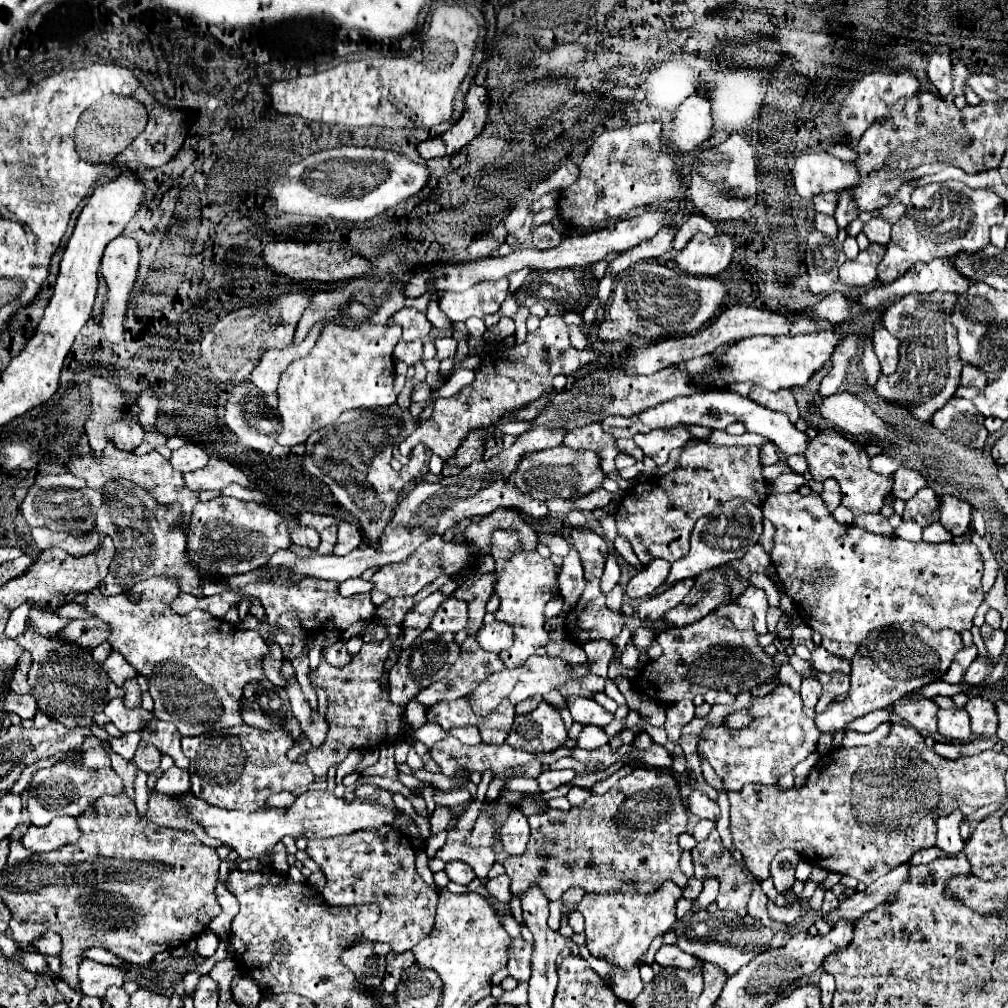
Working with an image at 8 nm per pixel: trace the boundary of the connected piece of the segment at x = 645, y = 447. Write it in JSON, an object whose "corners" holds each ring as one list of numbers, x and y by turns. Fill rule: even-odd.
{"corners":[[680,426,672,430,654,430,650,434,636,434,634,442,636,446,642,448,644,456,652,458,658,466,662,466,668,460,668,452,674,448,682,448,690,438,692,434,688,432,688,428]]}

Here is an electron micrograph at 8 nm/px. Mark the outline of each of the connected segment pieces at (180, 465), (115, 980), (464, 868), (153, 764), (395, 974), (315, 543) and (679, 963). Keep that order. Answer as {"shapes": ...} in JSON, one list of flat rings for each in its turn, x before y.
{"shapes":[[[184,444,182,448,174,450,172,458,170,458,174,470,178,470,182,474,204,468,208,464,208,460,210,460,210,456,196,444]],[[82,960,80,962,80,970,78,970,78,978,80,978,80,988,82,994,86,996,98,996,102,998,108,986,122,986,122,972,116,966,106,966,106,964,98,964,94,960]],[[458,860,448,862,446,868,444,868,444,872,446,872,446,876,450,878,450,882,458,882,458,884,470,884,470,882,476,878,474,870,472,870,468,864,458,862]],[[141,742,138,745,132,762,142,770,142,772,154,772,160,766,161,752,152,744]],[[390,952,386,956,386,976,384,976,384,992,386,994,394,994,402,972,414,964,414,954,412,952]],[[308,526,292,530,290,538,296,546,308,546,308,548,318,548,320,546,320,534,314,528,308,528]],[[672,944,672,946,662,946,658,952,656,952,656,956,654,956,654,960,656,960,656,964,660,964,660,966,676,966,676,968,694,968,694,964,696,964,696,958,692,956,692,954,686,954,686,952,682,952,676,944]]]}

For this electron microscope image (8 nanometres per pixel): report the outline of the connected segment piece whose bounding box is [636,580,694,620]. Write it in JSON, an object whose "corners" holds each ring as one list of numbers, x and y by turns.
{"corners":[[680,580,680,582,676,582,666,592,640,602,636,606,636,616,640,620,658,620,658,618,662,618,668,610,672,610,692,590,692,586,694,586,694,580]]}

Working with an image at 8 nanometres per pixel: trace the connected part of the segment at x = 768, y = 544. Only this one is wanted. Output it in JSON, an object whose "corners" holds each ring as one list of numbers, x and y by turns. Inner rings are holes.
{"corners":[[764,518,764,530,762,530,762,536,760,536,760,540,758,540,758,544,766,550,766,554,770,556,770,552,772,552,772,542,774,542,774,532,776,532,776,528,774,528,774,524,768,520,768,518]]}

